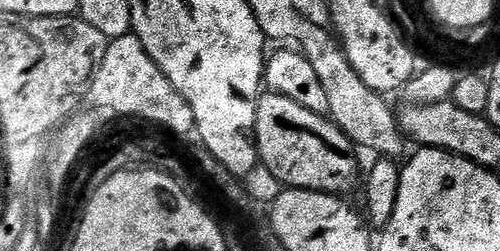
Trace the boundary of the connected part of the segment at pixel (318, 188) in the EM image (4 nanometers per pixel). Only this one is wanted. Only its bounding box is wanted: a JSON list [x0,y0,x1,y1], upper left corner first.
[252,92,353,195]

